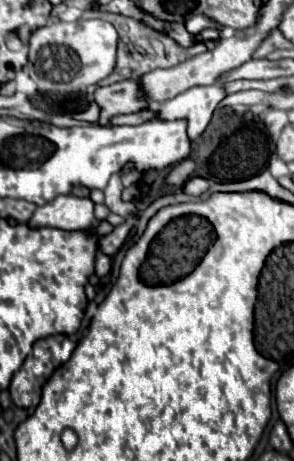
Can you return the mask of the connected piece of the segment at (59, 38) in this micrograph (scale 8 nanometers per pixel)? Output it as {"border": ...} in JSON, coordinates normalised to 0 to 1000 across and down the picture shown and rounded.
{"border":[[[354,43],[184,48],[116,65],[102,78],[95,161],[129,182],[136,200],[245,204],[367,169],[395,143],[401,69]]]}

